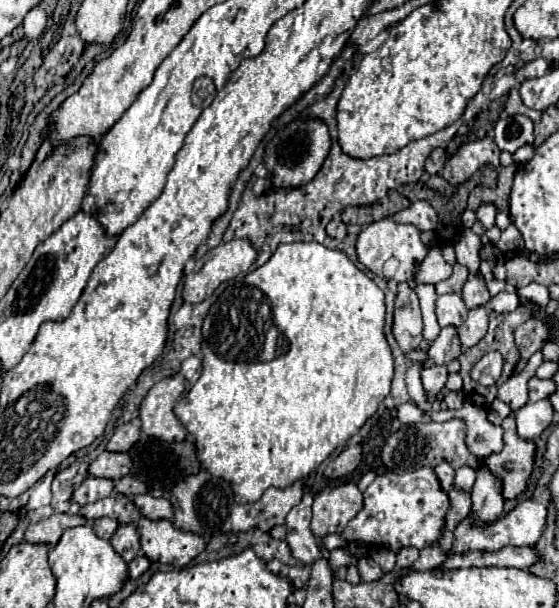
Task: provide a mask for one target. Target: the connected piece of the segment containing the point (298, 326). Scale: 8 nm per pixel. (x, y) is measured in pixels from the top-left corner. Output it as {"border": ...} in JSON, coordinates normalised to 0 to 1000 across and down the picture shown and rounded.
{"border":[[[569,398],[501,401],[476,434],[440,451],[436,461],[422,457],[408,464],[401,480],[376,503],[376,513],[361,533],[361,553],[365,553],[361,618],[340,638],[340,645],[318,658],[318,664],[311,668],[311,681],[333,701],[333,707],[351,717],[354,753],[365,763],[365,770],[372,776],[383,776],[383,783],[394,783],[404,793],[411,793],[422,813],[422,822],[429,829],[462,826],[472,806],[479,806],[483,799],[512,803],[533,786],[551,783],[605,734],[615,734],[626,724],[626,717],[633,717],[648,704],[648,697],[676,674],[680,661],[698,645],[698,628],[705,615],[705,592],[701,592],[698,566],[687,553],[687,530],[691,530],[687,480],[673,470],[673,464],[658,457],[615,414],[583,408],[580,401],[569,401]]]}

